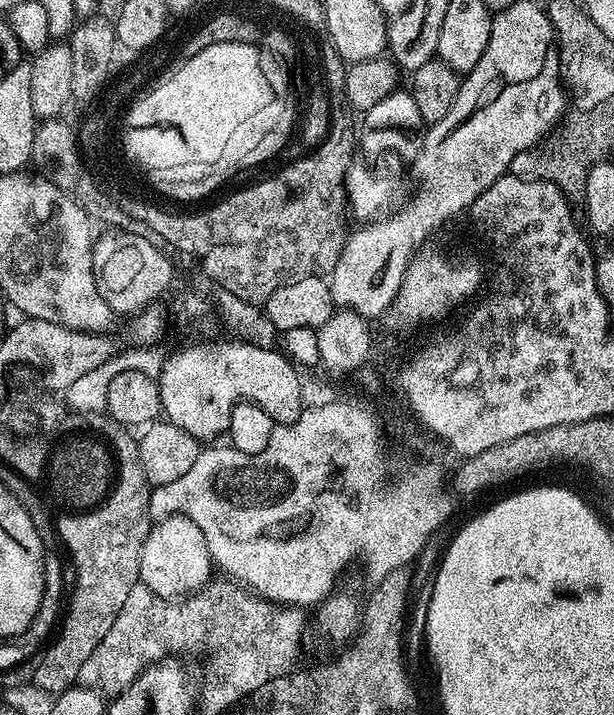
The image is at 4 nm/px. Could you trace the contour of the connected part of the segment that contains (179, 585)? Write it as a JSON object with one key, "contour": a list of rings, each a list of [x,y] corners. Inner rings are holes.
{"contour":[[[167,516],[153,523],[140,550],[139,583],[158,594],[164,600],[173,602],[187,598],[200,591],[214,576],[212,555],[206,546],[202,530],[185,516]]]}

